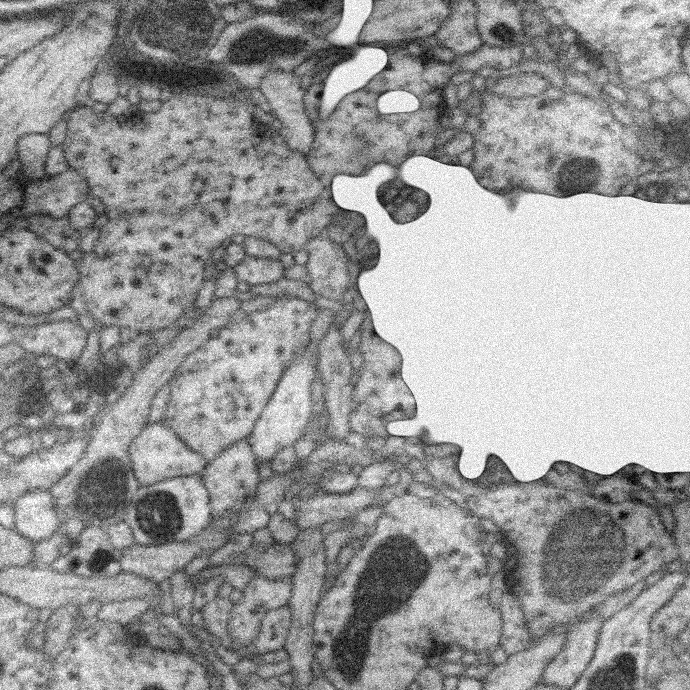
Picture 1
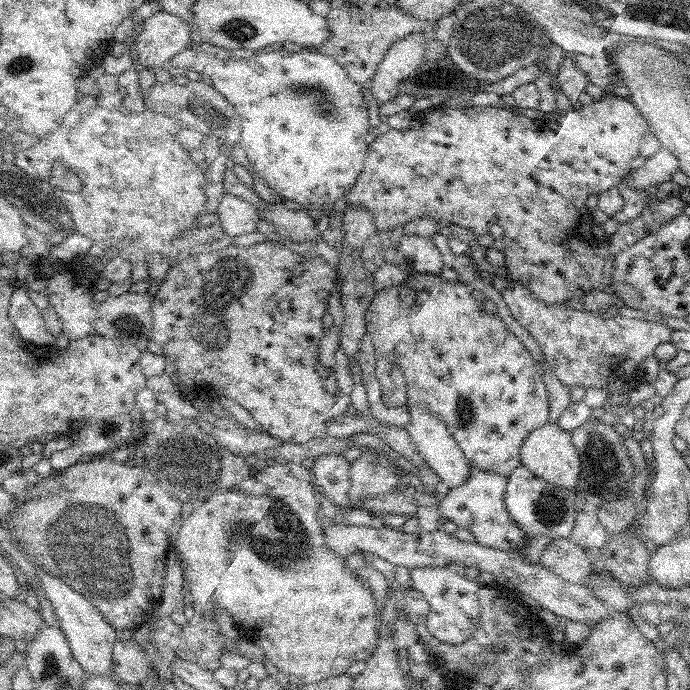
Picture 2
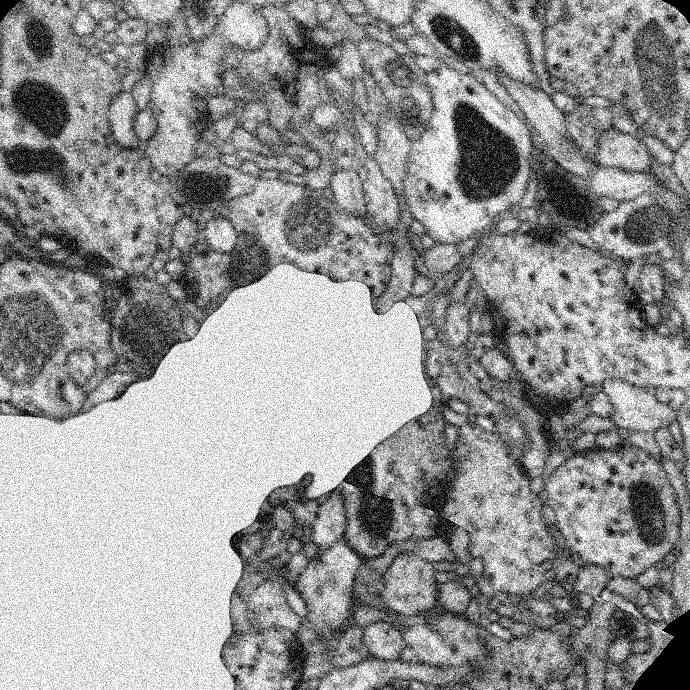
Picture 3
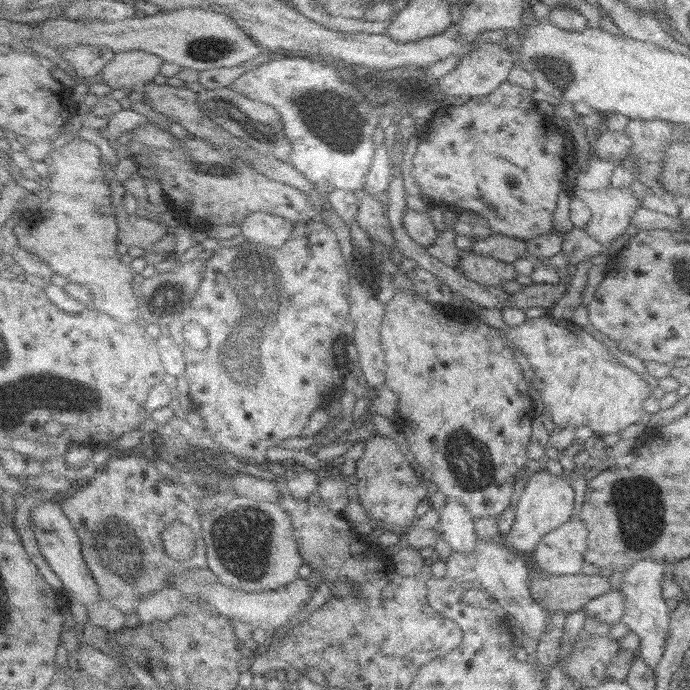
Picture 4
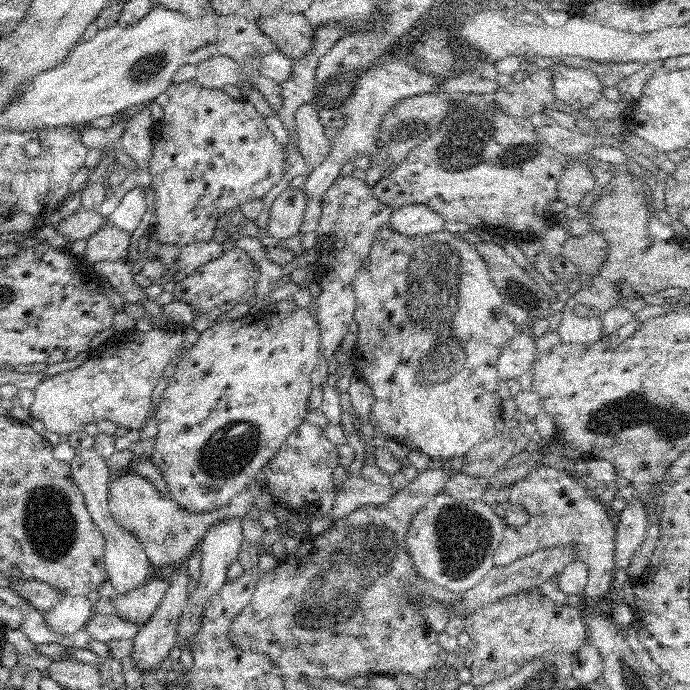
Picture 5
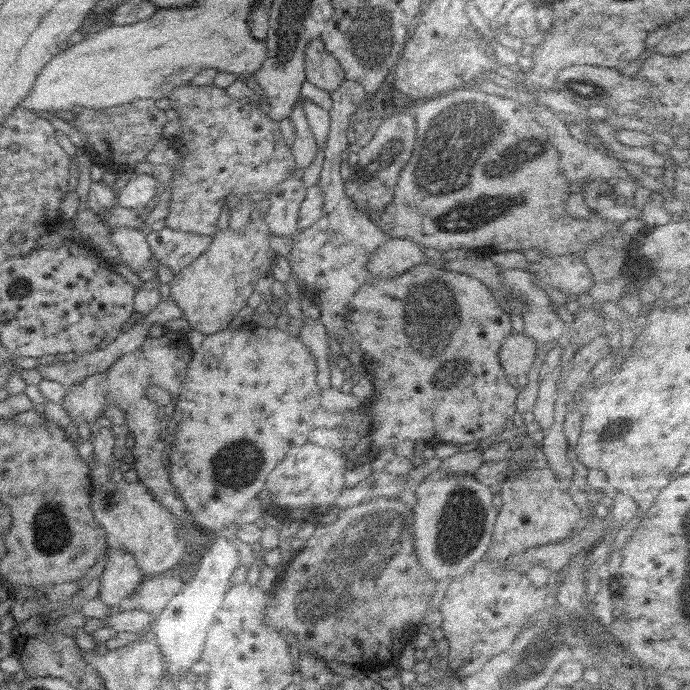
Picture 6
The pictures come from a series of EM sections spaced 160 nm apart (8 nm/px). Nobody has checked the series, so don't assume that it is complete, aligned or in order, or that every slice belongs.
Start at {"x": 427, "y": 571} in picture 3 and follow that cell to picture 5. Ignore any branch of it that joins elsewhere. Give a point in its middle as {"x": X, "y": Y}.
{"x": 164, "y": 533}

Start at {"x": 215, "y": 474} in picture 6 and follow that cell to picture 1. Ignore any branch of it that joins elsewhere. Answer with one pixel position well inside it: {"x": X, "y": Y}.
{"x": 216, "y": 392}

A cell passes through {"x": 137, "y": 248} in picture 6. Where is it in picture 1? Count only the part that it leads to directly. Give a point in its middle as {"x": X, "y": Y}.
{"x": 33, "y": 150}

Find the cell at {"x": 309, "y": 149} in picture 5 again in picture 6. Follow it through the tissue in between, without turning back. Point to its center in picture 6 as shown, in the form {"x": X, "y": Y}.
{"x": 316, "y": 120}

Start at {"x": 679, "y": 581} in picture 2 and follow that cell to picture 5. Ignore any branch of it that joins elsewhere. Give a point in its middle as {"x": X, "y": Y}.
{"x": 137, "y": 607}

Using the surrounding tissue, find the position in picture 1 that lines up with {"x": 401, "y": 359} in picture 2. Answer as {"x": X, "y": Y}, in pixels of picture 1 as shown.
{"x": 304, "y": 375}

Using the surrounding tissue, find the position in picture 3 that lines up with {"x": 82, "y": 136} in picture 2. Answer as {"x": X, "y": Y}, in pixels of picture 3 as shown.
{"x": 284, "y": 13}

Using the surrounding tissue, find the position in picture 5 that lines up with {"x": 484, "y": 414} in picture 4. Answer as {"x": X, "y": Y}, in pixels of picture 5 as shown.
{"x": 216, "y": 400}

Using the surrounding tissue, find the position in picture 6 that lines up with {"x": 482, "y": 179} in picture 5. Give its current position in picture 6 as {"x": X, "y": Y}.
{"x": 473, "y": 193}

